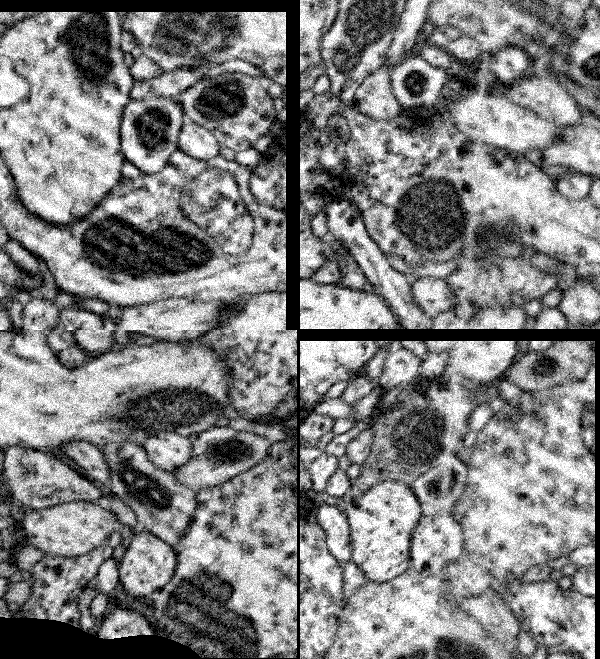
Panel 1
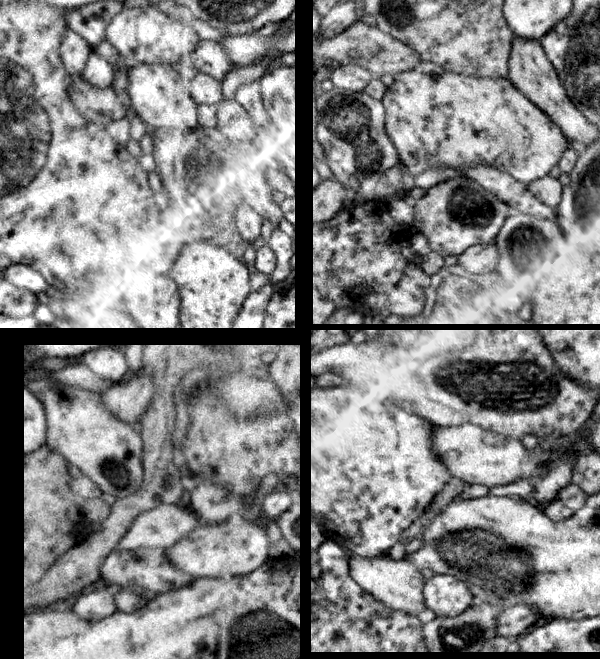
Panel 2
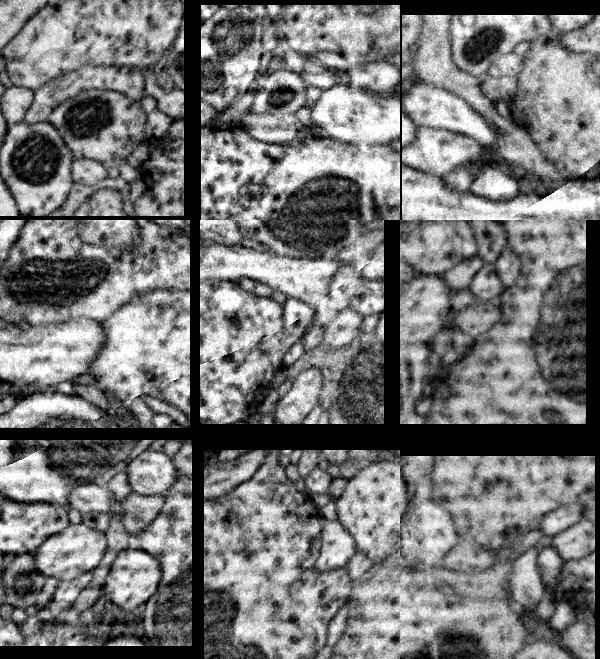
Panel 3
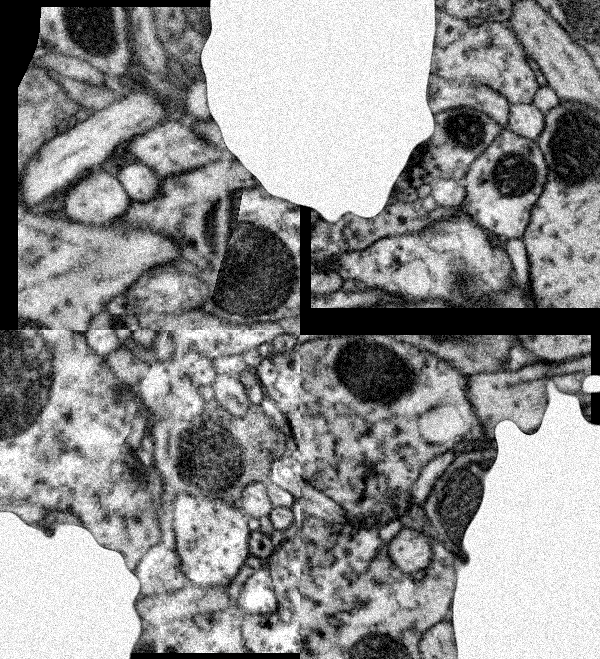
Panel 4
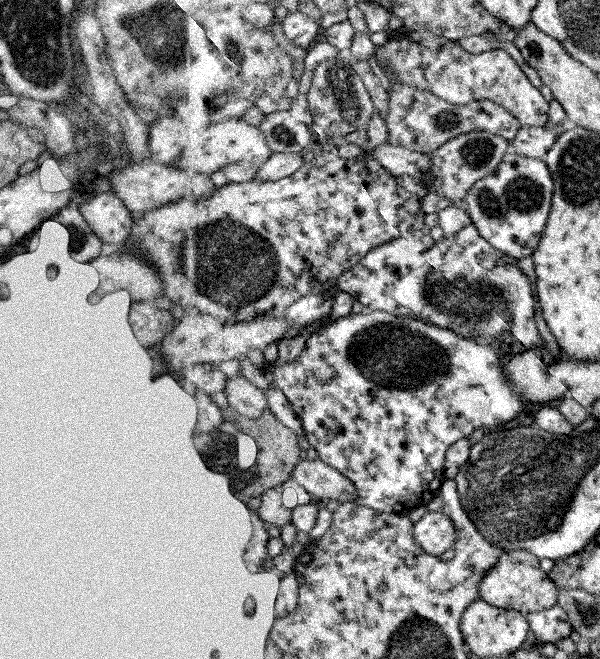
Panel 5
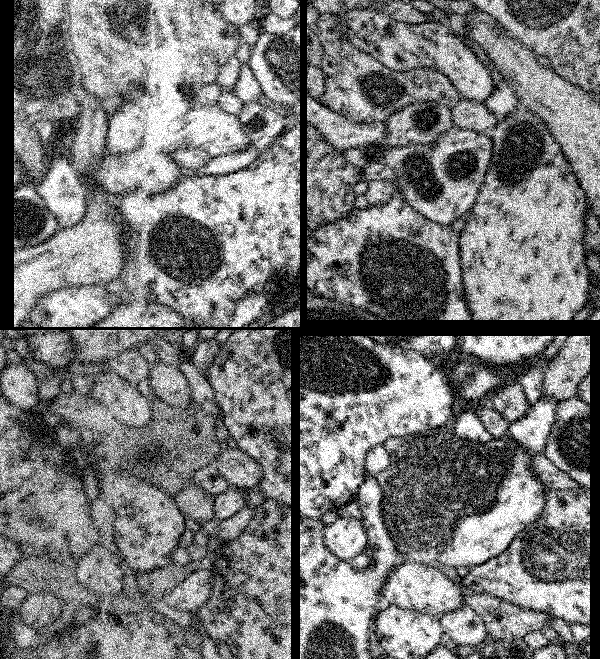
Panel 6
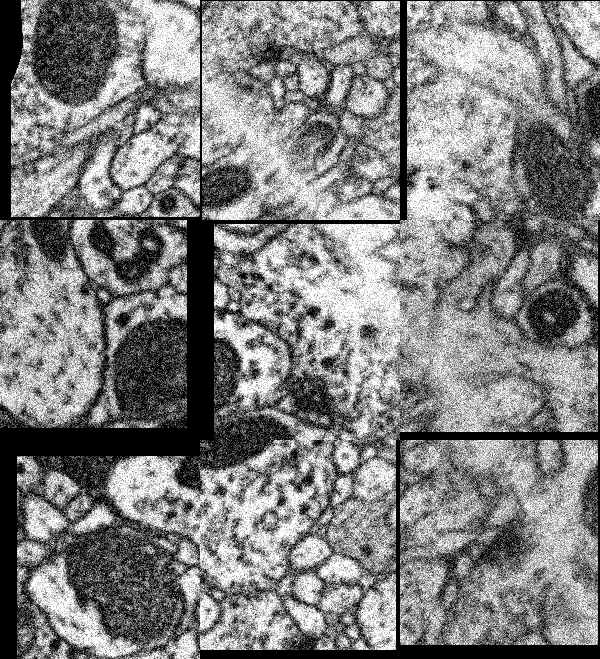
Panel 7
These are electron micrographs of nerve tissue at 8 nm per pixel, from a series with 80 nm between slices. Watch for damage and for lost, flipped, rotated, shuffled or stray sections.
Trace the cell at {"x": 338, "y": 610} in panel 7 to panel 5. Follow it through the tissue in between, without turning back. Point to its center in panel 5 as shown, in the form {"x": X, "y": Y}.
{"x": 276, "y": 509}

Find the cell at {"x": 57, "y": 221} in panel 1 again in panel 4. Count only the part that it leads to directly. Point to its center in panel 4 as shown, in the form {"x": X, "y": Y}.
{"x": 591, "y": 240}

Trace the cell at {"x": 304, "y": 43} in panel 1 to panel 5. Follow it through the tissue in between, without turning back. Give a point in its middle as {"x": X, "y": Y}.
{"x": 422, "y": 60}

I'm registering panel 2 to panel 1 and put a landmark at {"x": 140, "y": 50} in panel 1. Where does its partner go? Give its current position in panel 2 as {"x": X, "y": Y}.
{"x": 556, "y": 176}

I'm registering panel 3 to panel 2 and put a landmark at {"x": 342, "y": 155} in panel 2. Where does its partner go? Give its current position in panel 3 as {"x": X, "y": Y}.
{"x": 236, "y": 75}

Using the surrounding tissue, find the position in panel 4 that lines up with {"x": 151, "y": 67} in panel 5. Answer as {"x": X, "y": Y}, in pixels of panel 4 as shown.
{"x": 196, "y": 34}

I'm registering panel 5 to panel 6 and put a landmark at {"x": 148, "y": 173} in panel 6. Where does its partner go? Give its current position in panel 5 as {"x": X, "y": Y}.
{"x": 193, "y": 189}

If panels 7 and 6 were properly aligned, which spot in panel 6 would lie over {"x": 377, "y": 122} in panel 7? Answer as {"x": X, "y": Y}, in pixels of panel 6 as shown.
{"x": 217, "y": 37}

